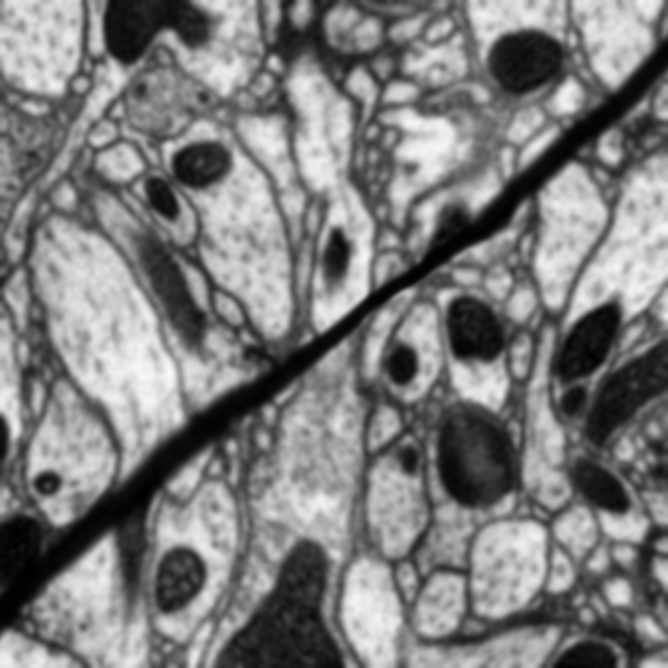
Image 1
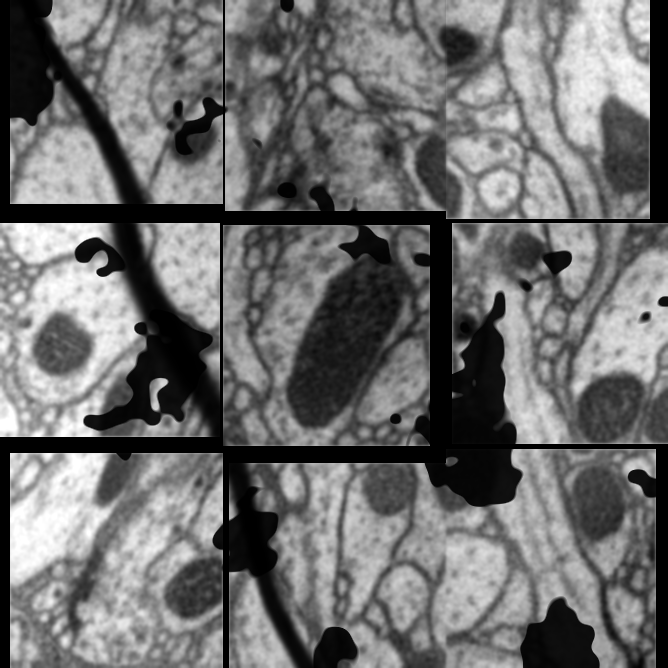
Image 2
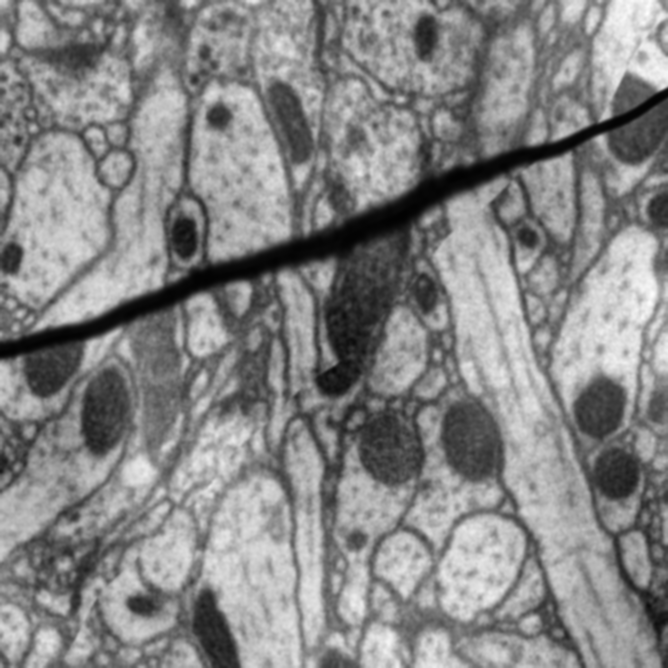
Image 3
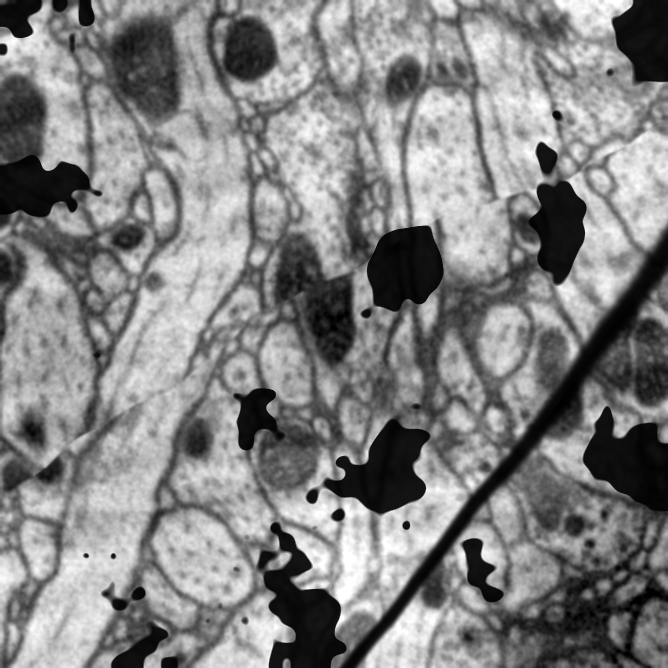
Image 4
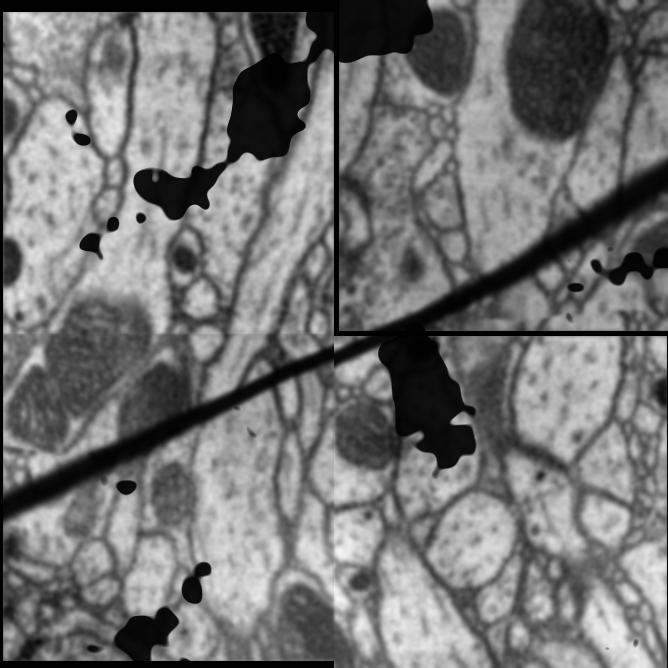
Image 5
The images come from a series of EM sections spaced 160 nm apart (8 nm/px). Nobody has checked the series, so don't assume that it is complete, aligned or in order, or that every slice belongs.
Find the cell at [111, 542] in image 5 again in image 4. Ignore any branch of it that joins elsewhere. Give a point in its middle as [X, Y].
[506, 516]

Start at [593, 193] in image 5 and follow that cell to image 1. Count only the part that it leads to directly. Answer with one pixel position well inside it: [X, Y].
[572, 214]

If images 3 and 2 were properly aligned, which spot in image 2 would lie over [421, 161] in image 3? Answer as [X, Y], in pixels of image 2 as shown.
[398, 152]

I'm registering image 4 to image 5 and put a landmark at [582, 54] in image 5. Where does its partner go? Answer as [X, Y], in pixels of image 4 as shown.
[118, 50]

